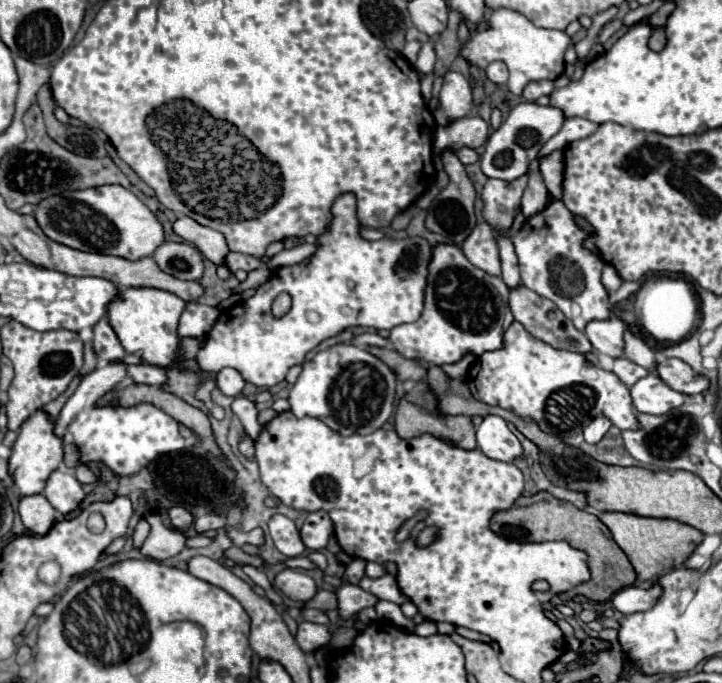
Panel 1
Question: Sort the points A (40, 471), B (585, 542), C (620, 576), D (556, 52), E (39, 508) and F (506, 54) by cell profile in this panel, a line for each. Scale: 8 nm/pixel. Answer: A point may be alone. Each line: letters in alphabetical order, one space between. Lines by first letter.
A
B C
D F
E

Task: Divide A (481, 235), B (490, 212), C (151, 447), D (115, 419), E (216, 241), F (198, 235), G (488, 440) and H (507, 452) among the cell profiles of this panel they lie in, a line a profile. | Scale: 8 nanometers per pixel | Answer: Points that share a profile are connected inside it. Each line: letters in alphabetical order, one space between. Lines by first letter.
A
B
C D
E F
G H

